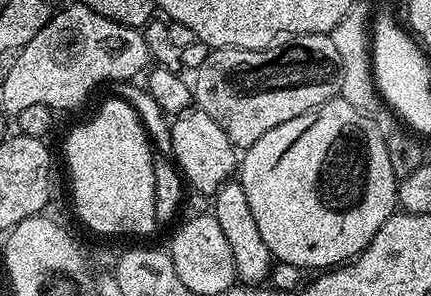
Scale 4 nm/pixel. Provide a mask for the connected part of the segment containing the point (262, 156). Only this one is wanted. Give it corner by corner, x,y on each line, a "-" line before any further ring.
336,97
322,103
313,111
307,111
301,117
293,117
293,121
285,121
285,125
277,125
277,129
269,129
252,147
246,148
241,155
241,166
237,171
237,182
245,189
245,198
249,200
249,209
257,221
257,229
261,233
261,241
270,249
272,256
280,263
297,265
300,269
330,269
340,266
360,255
371,244
373,237
385,225
390,215
397,211
397,180
393,173
393,165
389,165
389,149
384,132
379,132
376,120
365,112
358,111
348,101

